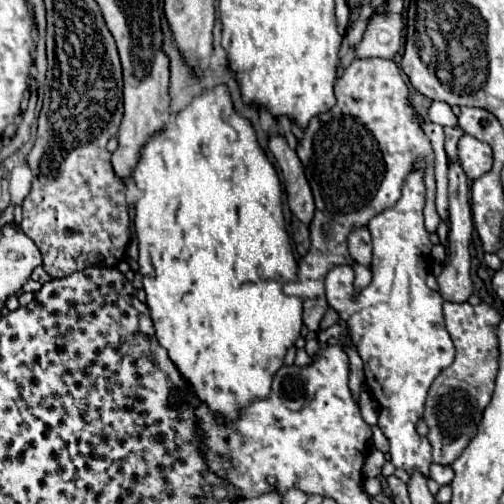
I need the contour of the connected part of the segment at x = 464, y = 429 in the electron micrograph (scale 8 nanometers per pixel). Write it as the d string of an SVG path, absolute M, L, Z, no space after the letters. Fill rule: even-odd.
M445 301L443 317L445 327L455 345L455 361L447 369L443 369L439 377L433 381L423 419L429 425L427 439L433 447L433 463L451 465L475 437L483 409L491 401L499 361L495 327L501 321L501 315L487 303L469 305Z

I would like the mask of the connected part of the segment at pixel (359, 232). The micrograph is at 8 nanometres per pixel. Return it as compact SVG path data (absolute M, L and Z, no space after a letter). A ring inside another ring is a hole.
M359 227L353 229L347 237L347 247L349 247L349 255L361 263L361 265L369 265L371 263L371 235L367 227Z

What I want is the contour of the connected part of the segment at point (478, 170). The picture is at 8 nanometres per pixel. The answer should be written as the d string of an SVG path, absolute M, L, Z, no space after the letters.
M463 135L459 139L459 165L463 167L469 181L483 177L493 165L491 147L471 135Z

